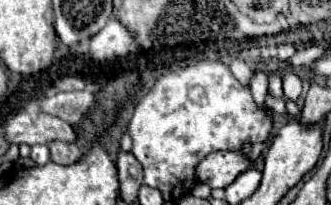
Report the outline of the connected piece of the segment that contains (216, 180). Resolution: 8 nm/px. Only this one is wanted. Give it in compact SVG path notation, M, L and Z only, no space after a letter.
M213 152L197 164L195 176L211 188L227 188L245 168L249 168L249 160L241 152Z

